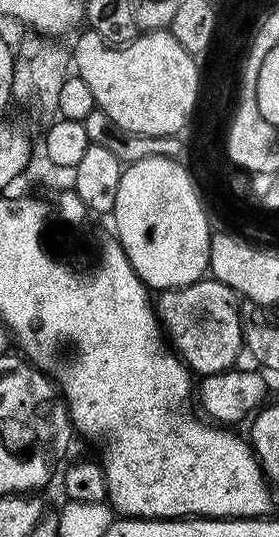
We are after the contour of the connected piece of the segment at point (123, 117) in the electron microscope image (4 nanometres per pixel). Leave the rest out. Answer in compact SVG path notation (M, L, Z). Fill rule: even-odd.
M86 30L72 44L73 67L76 75L88 84L95 105L106 115L106 119L123 133L135 132L138 136L174 136L182 127L189 125L186 113L194 99L194 88L200 84L198 63L169 31L159 30L139 35L137 40L121 46L111 46L95 32Z

